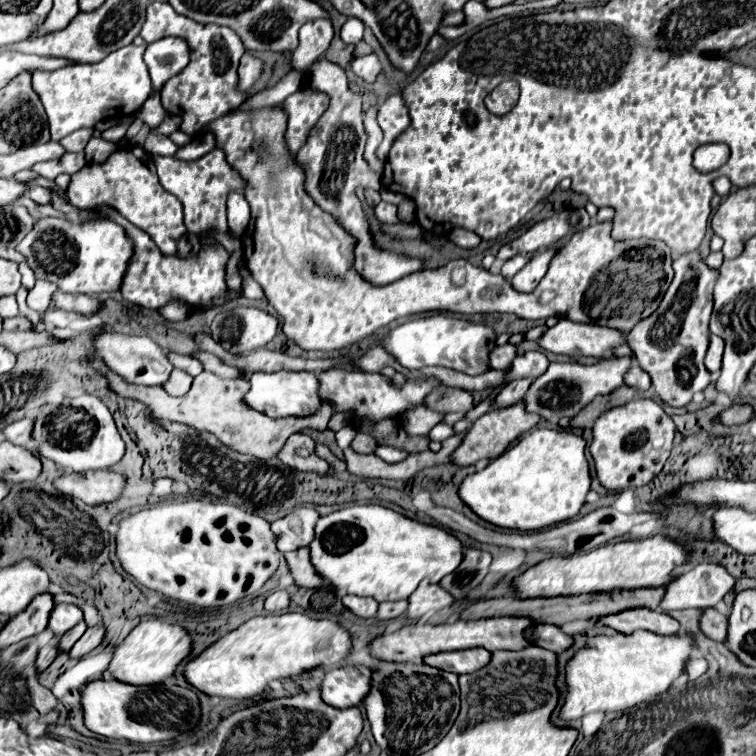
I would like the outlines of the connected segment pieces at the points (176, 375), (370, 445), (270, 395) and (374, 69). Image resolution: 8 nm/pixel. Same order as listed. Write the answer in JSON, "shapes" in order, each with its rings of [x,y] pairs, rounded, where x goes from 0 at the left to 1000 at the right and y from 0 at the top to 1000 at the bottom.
{"shapes":[[[[230,488],[225,496],[225,504],[217,509],[217,515],[225,522],[243,522],[251,515],[251,507],[254,507],[254,496],[249,496],[241,488]]],[[[474,571],[463,591],[472,599],[489,601],[495,599],[499,590],[499,585],[491,575]]],[[[365,491],[365,493],[331,493],[328,496],[331,515],[323,522],[323,533],[336,544],[347,544],[349,549],[368,554],[368,552],[407,552],[415,549],[423,538],[421,528],[421,507],[418,496],[407,491]]],[[[492,70],[471,75],[464,83],[464,93],[475,103],[488,103],[489,106],[487,107],[493,107],[493,103],[496,103],[505,94],[505,87],[499,74]]]]}

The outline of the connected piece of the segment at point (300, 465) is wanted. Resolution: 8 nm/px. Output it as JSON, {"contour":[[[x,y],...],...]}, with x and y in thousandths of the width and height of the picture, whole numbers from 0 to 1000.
{"contour":[[[389,573],[381,578],[381,583],[376,586],[376,591],[368,599],[368,607],[394,623],[415,623],[423,628],[434,626],[434,612],[426,610],[418,602],[418,586],[413,578],[399,575],[399,573]]]}

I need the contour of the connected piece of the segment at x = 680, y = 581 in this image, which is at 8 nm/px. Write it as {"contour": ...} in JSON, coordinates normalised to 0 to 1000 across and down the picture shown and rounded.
{"contour":[[[926,745],[881,776],[873,806],[892,808],[910,803],[947,803],[968,776],[971,763],[955,747]]]}

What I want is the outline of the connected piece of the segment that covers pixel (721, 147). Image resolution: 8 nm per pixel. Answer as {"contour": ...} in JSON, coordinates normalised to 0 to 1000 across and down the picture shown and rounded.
{"contour":[[[946,189],[929,192],[918,201],[917,218],[923,226],[937,229],[960,216],[964,205],[966,198],[960,190]]]}

